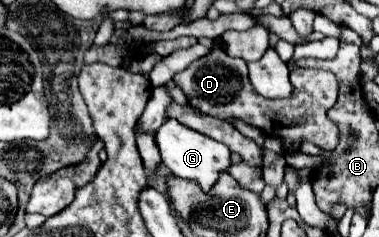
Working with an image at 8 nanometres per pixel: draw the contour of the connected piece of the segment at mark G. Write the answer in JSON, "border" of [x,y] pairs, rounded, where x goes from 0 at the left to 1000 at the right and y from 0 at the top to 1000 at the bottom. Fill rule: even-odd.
{"border":[[[441,502],[414,544],[414,620],[425,637],[430,688],[446,705],[446,722],[462,747],[525,764],[525,789],[536,806],[551,806],[573,772],[578,738],[609,705],[609,671],[604,671],[609,637],[599,612],[588,612],[557,578],[536,578],[530,561],[515,561],[509,544],[472,527],[462,502]]]}

